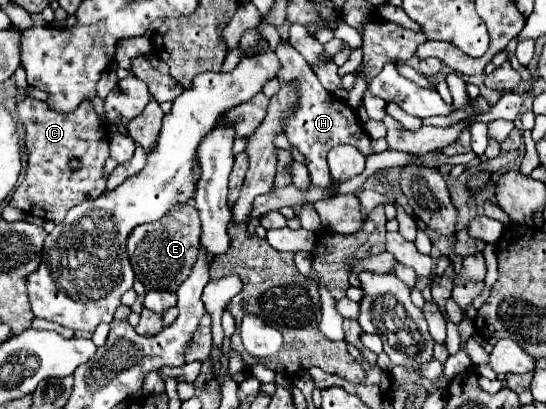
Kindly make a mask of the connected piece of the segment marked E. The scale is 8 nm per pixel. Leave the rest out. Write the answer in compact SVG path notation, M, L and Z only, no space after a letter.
M180 205L178 209L166 213L160 221L136 227L128 237L128 255L136 279L140 279L146 289L174 293L192 271L192 265L198 257L198 243L200 243L200 219L196 207L192 205Z

